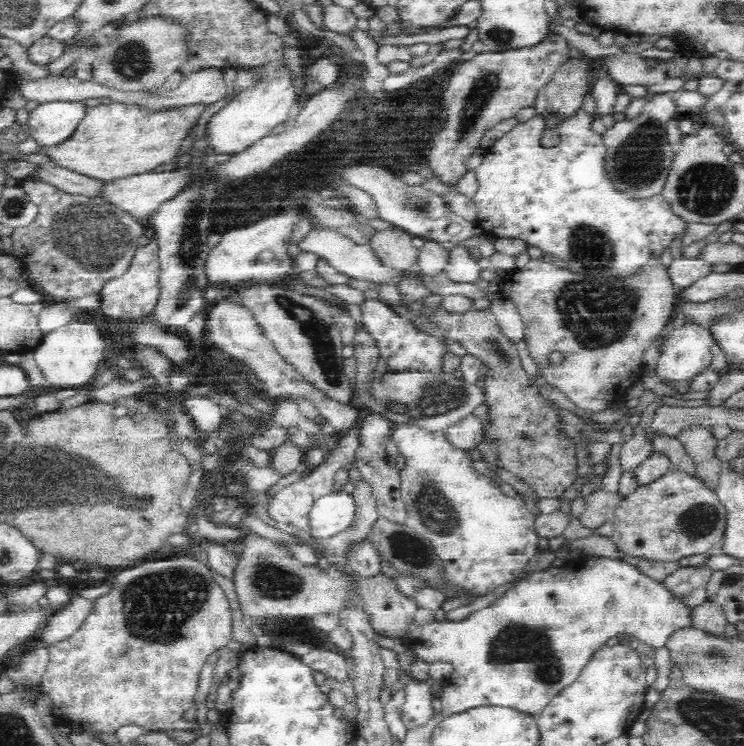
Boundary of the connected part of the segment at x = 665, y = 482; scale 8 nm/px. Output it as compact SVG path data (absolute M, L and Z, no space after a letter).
M670 470L662 478L640 486L632 494L624 497L616 508L611 540L623 555L649 560L650 562L678 562L690 555L712 555L719 552L726 520L725 508L718 502L716 493L710 492L691 474L680 470Z

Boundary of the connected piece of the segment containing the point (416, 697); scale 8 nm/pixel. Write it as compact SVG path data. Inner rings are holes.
M412 681L408 685L404 706L401 710L402 724L406 730L420 728L432 720L432 693L424 682Z

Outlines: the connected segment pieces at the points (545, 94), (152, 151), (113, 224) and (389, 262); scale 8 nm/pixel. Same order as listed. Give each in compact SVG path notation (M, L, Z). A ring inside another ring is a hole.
M571 58L570 61L561 67L561 70L558 70L555 78L538 91L538 96L532 107L536 115L543 117L543 131L539 140L542 147L553 148L560 144L560 126L566 120L576 116L578 110L582 109L584 98L590 92L589 80L590 77L585 60L581 62L581 60L572 60Z
M102 103L89 108L88 113L78 123L70 138L52 146L39 144L33 153L48 158L54 166L102 181L104 184L112 184L112 182L122 180L122 178L156 172L162 164L169 163L173 158L176 158L181 140L185 137L191 124L199 118L203 111L204 106L198 104L188 106L188 108L180 108L180 110L166 110L166 112L148 114L133 104Z
M34 176L21 179L17 186L27 194L39 213L29 225L12 230L13 246L10 255L21 263L25 281L34 289L52 298L54 302L68 300L100 291L106 281L128 270L135 250L139 247L137 240L144 235L145 223L136 222L134 217L124 213L110 200L70 194Z
M398 228L378 231L374 234L370 245L374 247L384 266L399 271L418 269L420 251L414 247L413 236L407 232Z

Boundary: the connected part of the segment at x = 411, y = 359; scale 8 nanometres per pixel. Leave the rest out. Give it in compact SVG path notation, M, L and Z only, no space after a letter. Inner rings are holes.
M366 299L360 306L365 330L375 342L379 356L394 371L442 371L442 356L447 348L435 338L418 332L405 318L400 318L393 309L384 302Z

